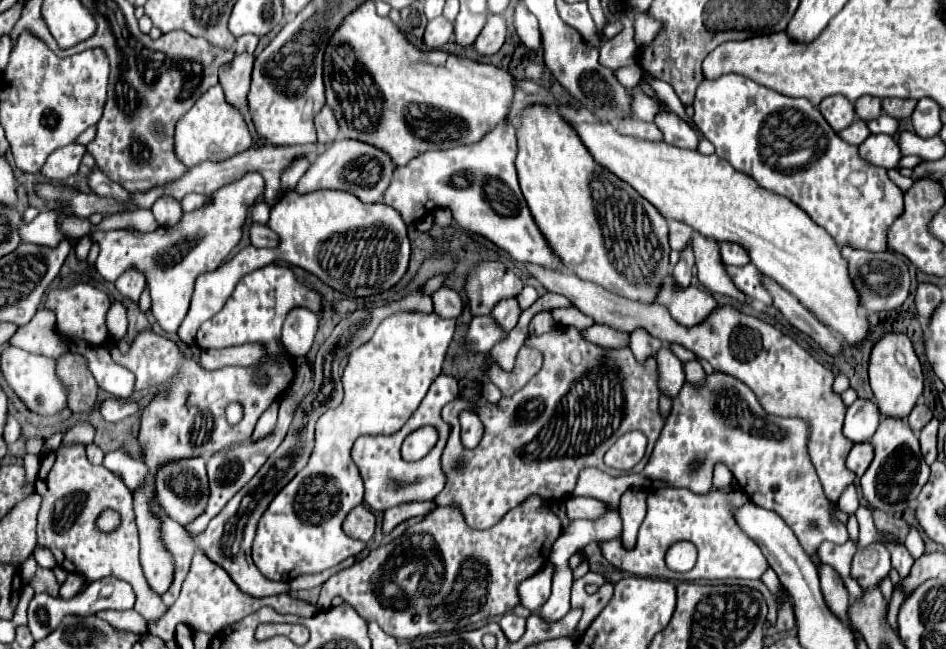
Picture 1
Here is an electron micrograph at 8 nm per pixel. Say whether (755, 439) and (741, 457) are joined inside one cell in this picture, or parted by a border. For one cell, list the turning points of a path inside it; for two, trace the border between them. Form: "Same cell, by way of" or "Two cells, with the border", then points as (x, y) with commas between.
Same cell, by way of (750, 450)

